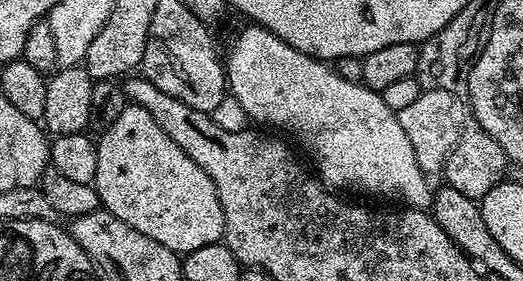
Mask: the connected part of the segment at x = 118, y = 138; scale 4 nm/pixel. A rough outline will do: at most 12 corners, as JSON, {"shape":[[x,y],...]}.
{"shape":[[128,105],[97,140],[98,202],[185,253],[226,234],[208,173]]}

